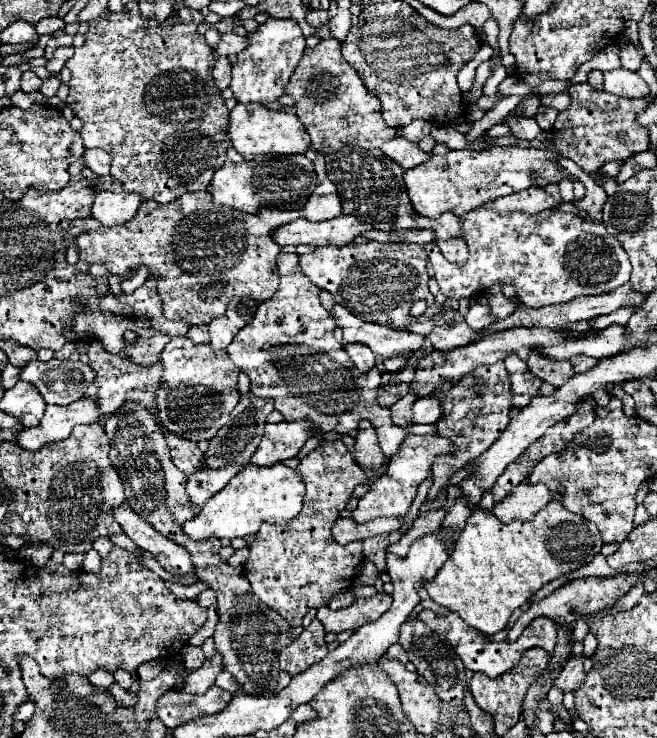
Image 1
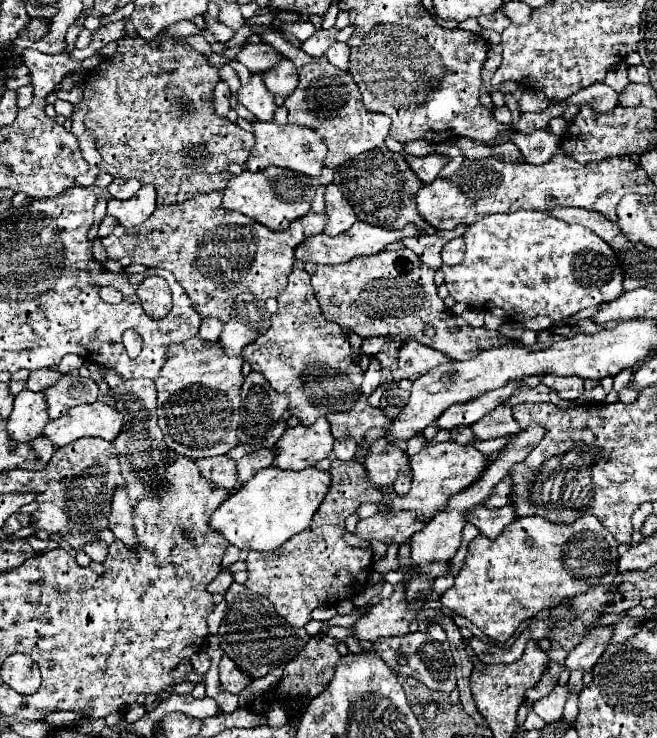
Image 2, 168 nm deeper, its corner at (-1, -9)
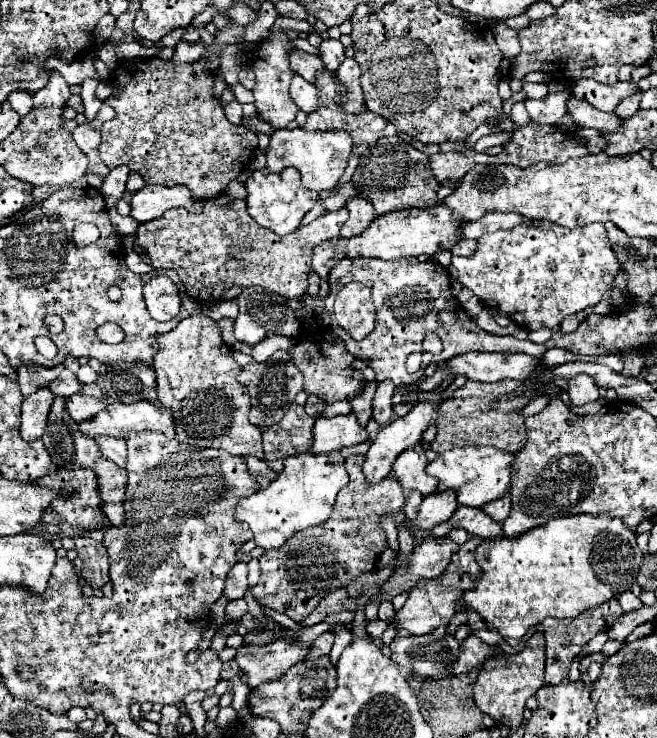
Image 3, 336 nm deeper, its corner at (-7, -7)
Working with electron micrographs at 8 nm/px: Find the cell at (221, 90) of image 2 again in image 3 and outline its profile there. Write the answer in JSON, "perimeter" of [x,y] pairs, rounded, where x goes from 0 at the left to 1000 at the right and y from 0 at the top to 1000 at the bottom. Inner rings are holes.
{"perimeter":[[[352,137],[352,140],[342,140],[342,142],[339,142],[339,148],[342,148],[342,156],[346,156],[346,161],[349,161],[355,169],[367,169],[367,164],[370,164],[367,140],[361,140],[361,137]]]}

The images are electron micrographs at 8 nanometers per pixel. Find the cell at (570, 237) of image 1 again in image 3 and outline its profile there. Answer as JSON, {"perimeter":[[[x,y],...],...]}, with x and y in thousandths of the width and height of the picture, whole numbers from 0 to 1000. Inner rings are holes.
{"perimeter":[[[839,299],[744,316],[726,327],[723,346],[689,346],[686,359],[699,367],[702,386],[720,394],[738,416],[772,424],[802,446],[845,446],[857,430],[909,413],[945,364],[915,302],[860,310]]]}

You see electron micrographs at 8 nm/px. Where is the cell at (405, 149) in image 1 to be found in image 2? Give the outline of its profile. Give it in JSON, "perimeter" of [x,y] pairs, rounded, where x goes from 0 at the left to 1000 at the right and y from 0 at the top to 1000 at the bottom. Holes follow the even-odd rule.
{"perimeter":[[[659,207],[659,210],[650,210],[650,213],[616,210],[616,218],[619,218],[619,224],[626,226],[626,232],[629,232],[632,237],[638,237],[638,243],[641,243],[644,248],[656,248],[656,245],[662,245],[662,243],[668,240],[671,229],[677,226],[677,221],[680,221],[683,215],[668,213],[668,210]]]}

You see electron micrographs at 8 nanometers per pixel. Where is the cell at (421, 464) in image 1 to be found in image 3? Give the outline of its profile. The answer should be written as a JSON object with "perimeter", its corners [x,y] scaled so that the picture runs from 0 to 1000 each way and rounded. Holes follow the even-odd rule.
{"perimeter":[[[702,606],[683,614],[671,614],[656,630],[650,641],[668,649],[665,663],[693,663],[696,682],[711,687],[735,687],[744,679],[753,679],[775,668],[778,663],[778,641],[781,641],[781,619],[784,614],[750,608],[750,606]]]}

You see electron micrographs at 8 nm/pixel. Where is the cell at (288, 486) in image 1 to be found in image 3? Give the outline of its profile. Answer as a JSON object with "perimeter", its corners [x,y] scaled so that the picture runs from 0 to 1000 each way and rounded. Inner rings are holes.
{"perimeter":[[[516,611],[507,614],[458,614],[434,622],[434,636],[406,663],[385,668],[364,679],[358,701],[370,709],[379,709],[385,717],[385,730],[400,744],[425,744],[449,720],[489,711],[507,690],[513,668],[531,654],[525,638],[525,622]]]}

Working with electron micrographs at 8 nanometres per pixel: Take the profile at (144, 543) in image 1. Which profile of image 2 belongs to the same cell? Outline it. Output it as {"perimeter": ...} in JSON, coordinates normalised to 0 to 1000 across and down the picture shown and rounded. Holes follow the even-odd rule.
{"perimeter":[[[181,663],[172,671],[169,679],[169,698],[166,698],[166,717],[175,722],[178,730],[184,730],[196,744],[209,744],[212,728],[202,714],[202,687],[196,682],[193,665]]]}

